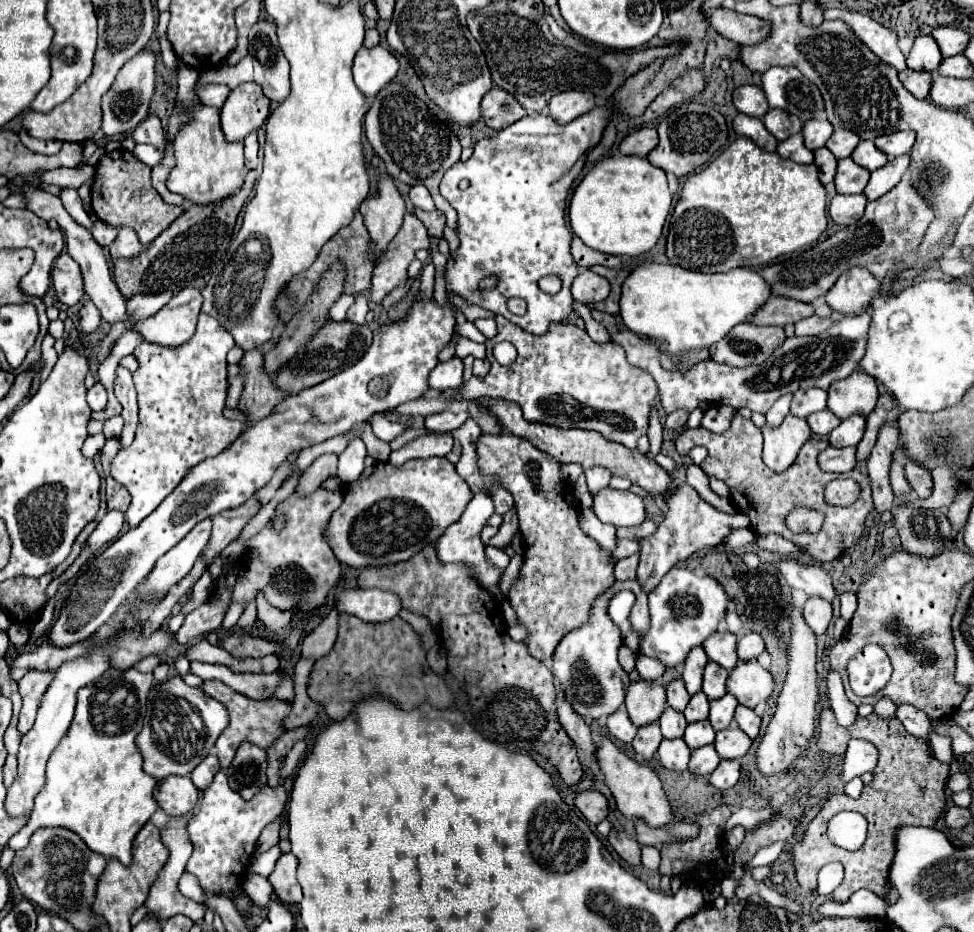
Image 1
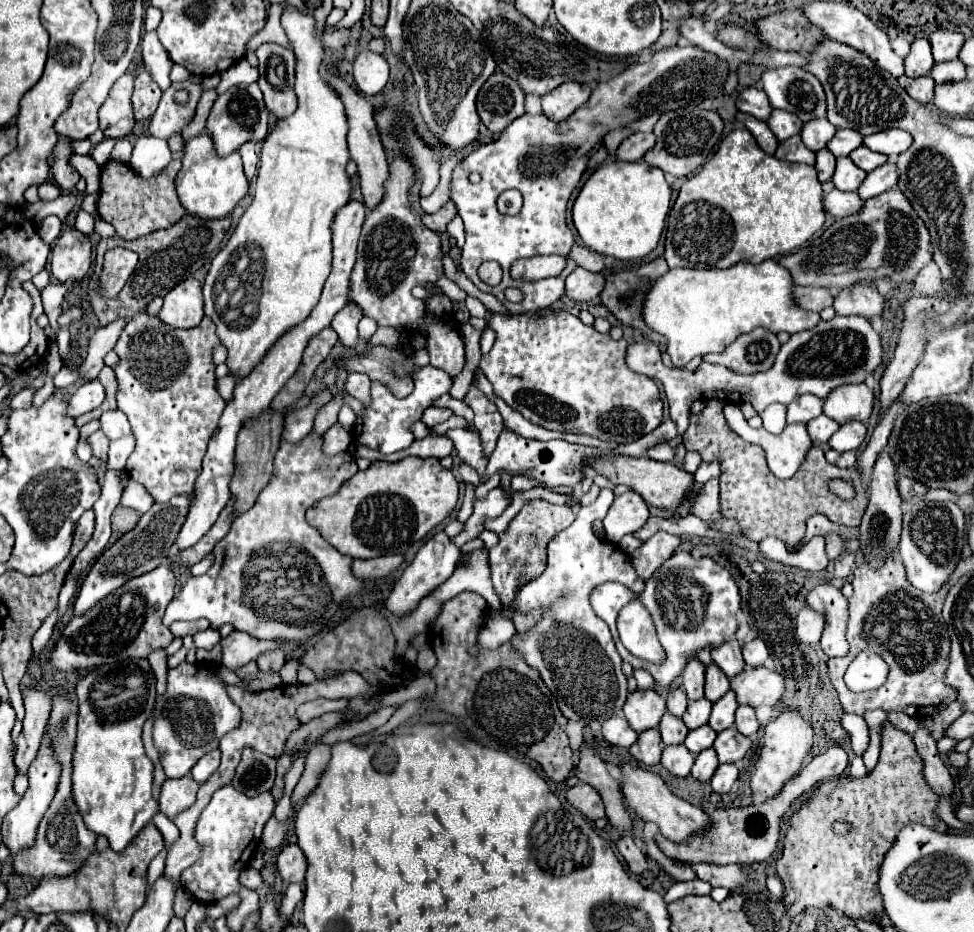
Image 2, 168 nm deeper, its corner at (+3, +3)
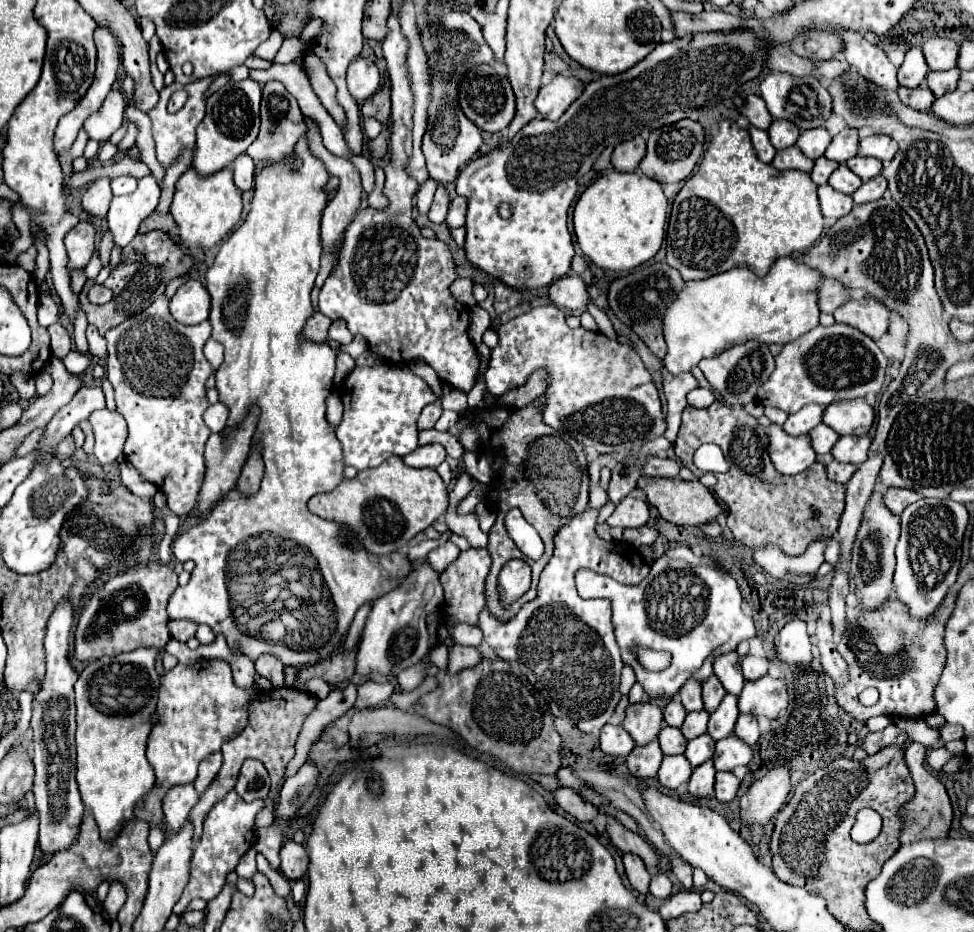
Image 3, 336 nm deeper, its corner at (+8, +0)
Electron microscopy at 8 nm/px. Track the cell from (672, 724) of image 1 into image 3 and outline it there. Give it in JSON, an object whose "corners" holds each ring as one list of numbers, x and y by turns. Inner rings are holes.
{"corners":[[665,725,659,733,659,745,661,745,665,755,679,755,679,753,685,751,687,739,683,737,683,733,677,727]]}

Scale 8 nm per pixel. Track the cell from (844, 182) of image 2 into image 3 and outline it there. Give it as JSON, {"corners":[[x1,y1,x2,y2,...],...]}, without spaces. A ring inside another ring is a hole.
{"corners":[[839,165,839,169,835,169,833,175,829,177,829,185,839,193,853,195,861,187,861,179,855,173,851,173,847,165]]}

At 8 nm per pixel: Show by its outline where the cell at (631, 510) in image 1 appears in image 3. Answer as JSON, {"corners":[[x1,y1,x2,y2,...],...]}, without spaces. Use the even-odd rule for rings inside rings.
{"corners":[[627,495,617,503,613,515,607,519,609,527,641,527,649,521,649,505,643,499]]}

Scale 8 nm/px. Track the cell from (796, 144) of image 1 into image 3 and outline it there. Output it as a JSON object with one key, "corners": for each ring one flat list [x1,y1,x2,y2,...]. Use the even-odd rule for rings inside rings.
{"corners":[[795,145,793,147,787,147,787,149,781,149,777,151,773,163,771,163,775,169,799,169,799,171,805,171,805,173,811,173,813,169,813,161,809,157,805,157]]}

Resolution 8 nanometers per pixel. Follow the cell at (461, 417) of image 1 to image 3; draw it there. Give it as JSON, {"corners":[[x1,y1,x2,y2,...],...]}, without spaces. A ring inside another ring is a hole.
{"corners":[[439,403,427,405,427,407,421,411,419,419,417,419,417,427,419,427,419,429,433,429,435,423,437,423,437,419,441,417,441,413,443,413,443,409,441,409]]}

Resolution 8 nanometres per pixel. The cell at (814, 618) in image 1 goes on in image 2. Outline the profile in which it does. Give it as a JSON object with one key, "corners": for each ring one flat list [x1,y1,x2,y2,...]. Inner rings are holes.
{"corners":[[808,606,802,608,796,618,796,636,800,638,800,642,810,646,818,644,822,630,824,630,824,618]]}

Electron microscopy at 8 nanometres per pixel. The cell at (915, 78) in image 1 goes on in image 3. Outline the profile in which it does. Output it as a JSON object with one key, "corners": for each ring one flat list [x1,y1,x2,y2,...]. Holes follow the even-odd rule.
{"corners":[[925,83,919,85,919,87,915,87,915,89,899,87,899,89,897,89,897,95,899,95,899,99,901,99,907,107,917,109,917,111,929,111,929,109,931,109,931,101,935,99,933,93,931,93,931,89,929,89]]}

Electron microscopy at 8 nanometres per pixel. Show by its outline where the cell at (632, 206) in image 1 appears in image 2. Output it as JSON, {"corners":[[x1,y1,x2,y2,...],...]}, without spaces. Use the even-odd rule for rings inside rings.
{"corners":[[604,162,582,186,576,202,574,202,574,210,572,210,572,218,574,218,574,226,582,238,582,242,602,254,602,256,614,256,618,260,634,260,634,258,642,258,646,254,650,254,658,240,660,234,664,230,664,220,670,212,670,186,664,180,664,172,658,168,650,168,644,162]]}

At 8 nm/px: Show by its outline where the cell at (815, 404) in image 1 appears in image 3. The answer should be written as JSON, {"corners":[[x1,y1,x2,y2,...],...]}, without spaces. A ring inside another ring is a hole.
{"corners":[[803,405,803,409,799,409,797,413,789,415,789,419,785,421,783,429,789,435,805,435,809,433,815,425,821,423,821,415,823,415,823,407,821,405]]}

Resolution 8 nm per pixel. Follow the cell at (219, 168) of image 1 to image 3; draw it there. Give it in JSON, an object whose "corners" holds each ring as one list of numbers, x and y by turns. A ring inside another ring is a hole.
{"corners":[[193,165,175,183,171,215,179,225,179,239,187,247,213,247,217,245,241,217,241,191,235,187,231,169,223,167,213,175,199,175]]}

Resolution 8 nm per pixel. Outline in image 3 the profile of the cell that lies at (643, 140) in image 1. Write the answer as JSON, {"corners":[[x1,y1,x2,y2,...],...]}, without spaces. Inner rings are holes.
{"corners":[[633,137,629,141,619,143,613,149,611,163,617,171,635,171,639,161,645,157,645,139,643,137]]}

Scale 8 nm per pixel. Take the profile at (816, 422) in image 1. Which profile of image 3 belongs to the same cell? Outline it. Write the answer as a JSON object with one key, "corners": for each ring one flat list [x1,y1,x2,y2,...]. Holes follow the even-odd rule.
{"corners":[[819,423,815,429,811,429,809,437,811,437,811,447,815,449,817,455,829,453,831,447,835,445,835,441,839,439,839,435,831,427,827,427,825,423]]}

